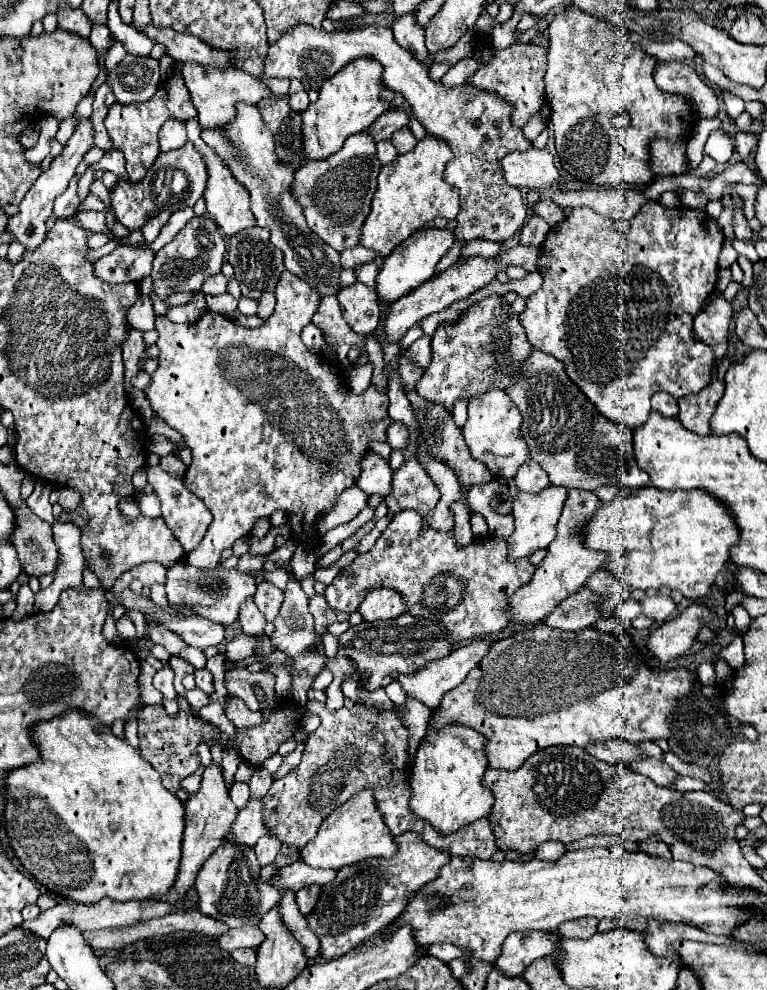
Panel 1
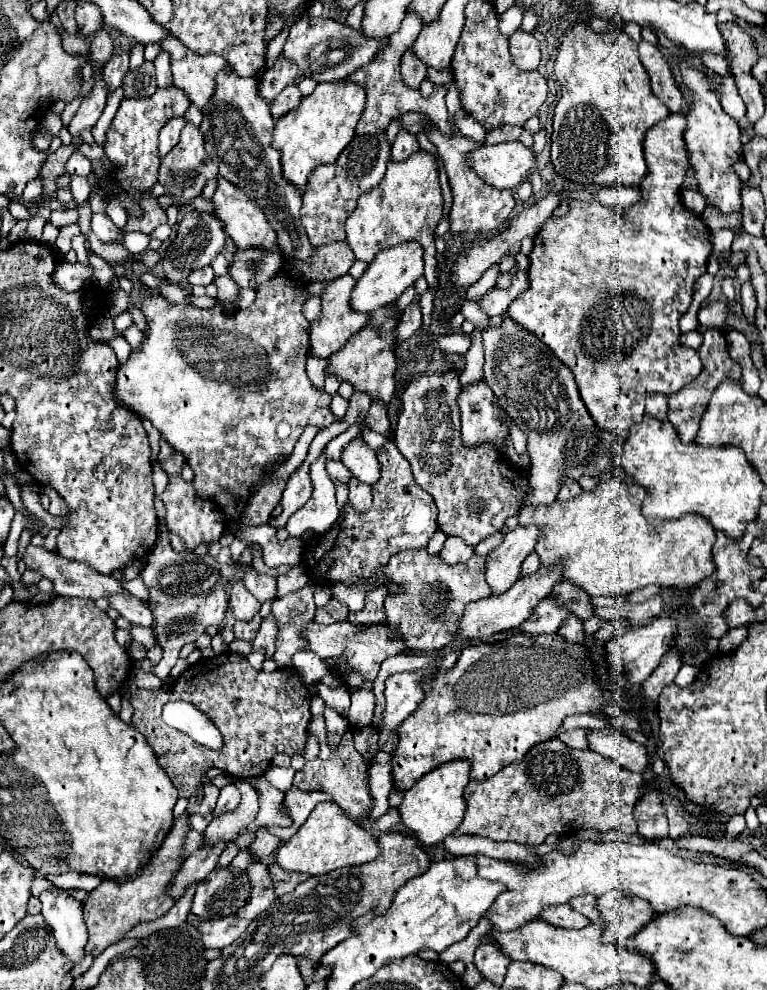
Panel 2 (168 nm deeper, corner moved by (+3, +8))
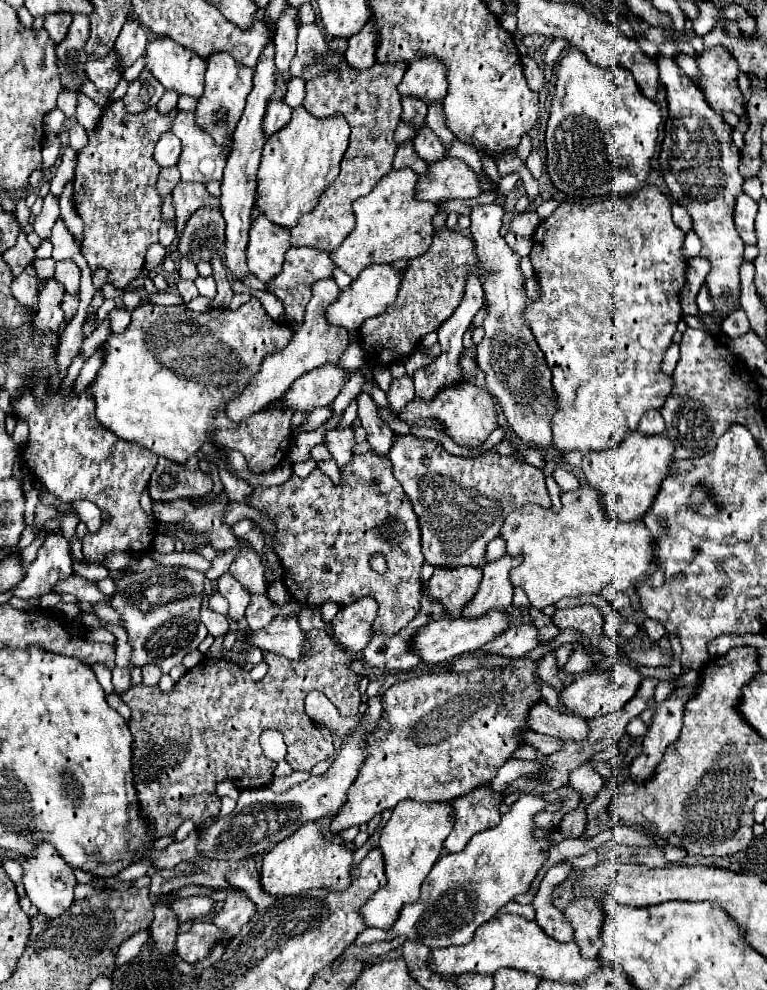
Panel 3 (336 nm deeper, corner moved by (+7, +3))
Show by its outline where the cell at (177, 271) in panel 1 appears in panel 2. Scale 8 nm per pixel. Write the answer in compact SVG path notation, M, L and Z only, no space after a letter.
M191 210L183 216L179 228L177 228L177 236L175 240L171 242L171 246L167 248L163 260L161 260L161 268L163 268L163 274L169 282L185 282L187 276L197 270L197 268L203 268L207 266L225 246L225 240L227 240L227 234L223 230L223 224L217 216L213 214L207 214L207 212L197 212L197 210Z

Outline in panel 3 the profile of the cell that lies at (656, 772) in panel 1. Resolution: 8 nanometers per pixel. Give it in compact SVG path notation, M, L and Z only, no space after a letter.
M537 703L533 713L529 713L529 727L537 733L559 737L563 741L583 741L587 739L589 723L573 715L561 715L553 711L547 703Z

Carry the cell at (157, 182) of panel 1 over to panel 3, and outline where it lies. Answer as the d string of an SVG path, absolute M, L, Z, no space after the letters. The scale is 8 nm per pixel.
M179 111L171 131L181 139L183 151L177 163L181 181L187 183L209 183L219 181L225 169L225 153L195 125L193 113Z

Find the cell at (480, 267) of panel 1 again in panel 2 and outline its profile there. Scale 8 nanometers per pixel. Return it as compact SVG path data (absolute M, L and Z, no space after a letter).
M389 306L379 308L375 314L371 314L371 318L373 318L371 326L351 336L351 340L339 352L335 352L335 356L327 360L325 376L335 376L339 382L349 382L355 392L365 392L371 400L377 400L383 406L389 406L395 394L393 374L397 370L395 356L393 356L393 344L395 344L393 330L399 322L397 318L391 316Z

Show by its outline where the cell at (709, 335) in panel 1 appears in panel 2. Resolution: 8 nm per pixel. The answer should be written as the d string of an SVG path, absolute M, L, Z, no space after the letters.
M697 328L703 336L703 344L697 350L701 360L703 360L703 370L701 374L695 378L695 382L691 382L689 386L685 386L675 398L669 398L669 422L675 426L675 430L679 432L679 438L685 440L685 444L693 442L697 432L699 432L699 422L703 418L703 412L707 410L707 404L715 392L715 388L725 380L725 378L735 378L741 380L741 366L729 356L727 350L727 342L721 330L717 328Z

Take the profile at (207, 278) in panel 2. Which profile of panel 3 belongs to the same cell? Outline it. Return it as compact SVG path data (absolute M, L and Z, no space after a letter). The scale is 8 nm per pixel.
M181 261L179 265L179 279L187 279L187 281L195 281L199 277L195 263L191 261Z

